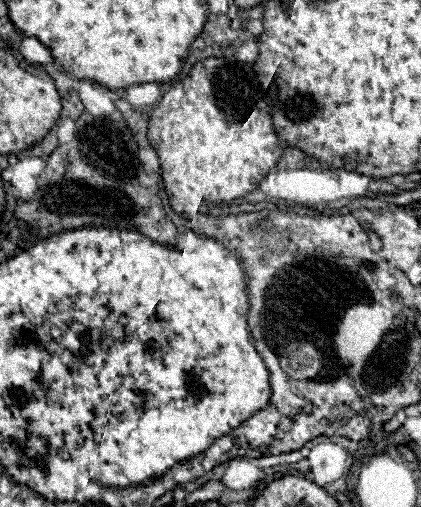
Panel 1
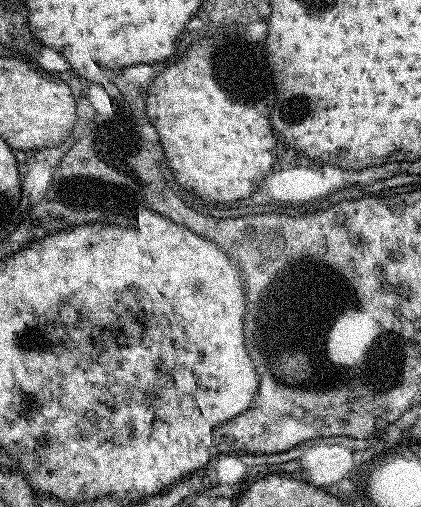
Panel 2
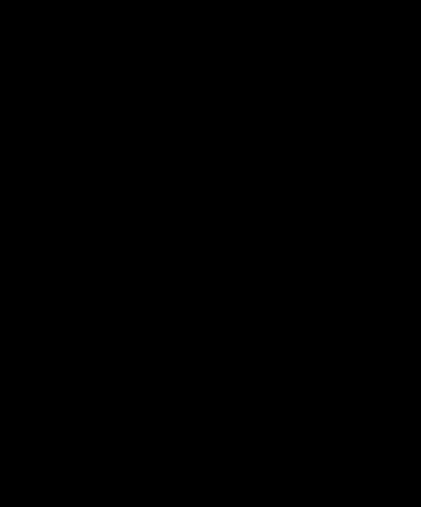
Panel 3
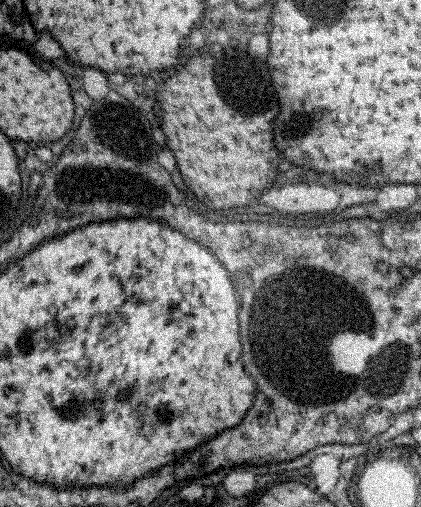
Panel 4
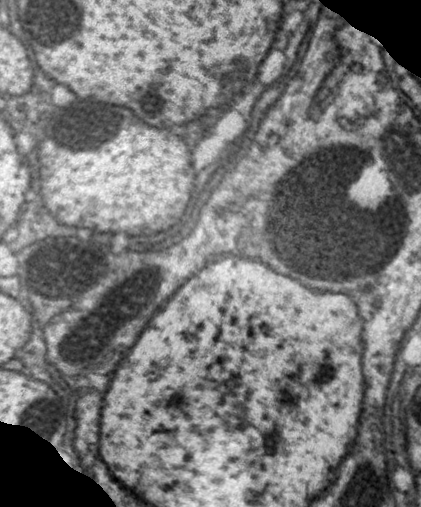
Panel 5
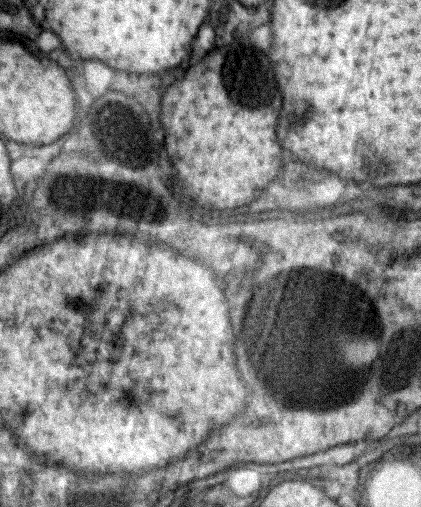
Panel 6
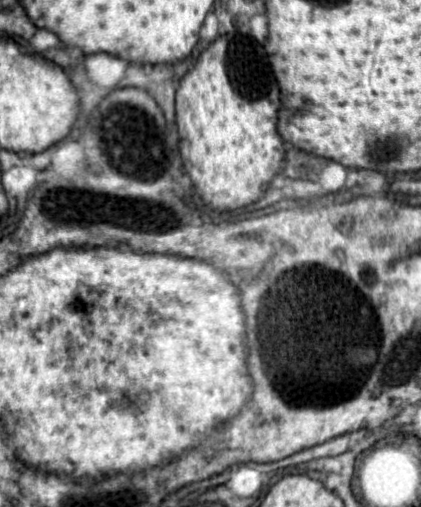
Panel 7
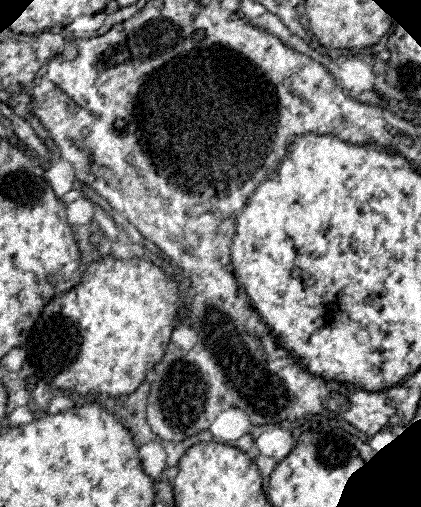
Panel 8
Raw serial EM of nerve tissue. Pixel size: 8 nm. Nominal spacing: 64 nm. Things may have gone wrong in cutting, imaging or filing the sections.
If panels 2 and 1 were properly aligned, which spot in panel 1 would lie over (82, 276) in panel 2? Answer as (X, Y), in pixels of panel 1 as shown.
(73, 281)

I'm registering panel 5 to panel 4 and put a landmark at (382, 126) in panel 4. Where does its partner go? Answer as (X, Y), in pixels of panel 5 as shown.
(199, 40)

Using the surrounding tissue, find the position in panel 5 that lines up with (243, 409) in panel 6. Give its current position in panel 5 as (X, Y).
(355, 312)

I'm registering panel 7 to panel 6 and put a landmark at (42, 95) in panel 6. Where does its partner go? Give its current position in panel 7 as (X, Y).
(35, 99)

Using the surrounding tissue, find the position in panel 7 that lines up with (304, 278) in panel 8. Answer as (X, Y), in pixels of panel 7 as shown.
(127, 305)

